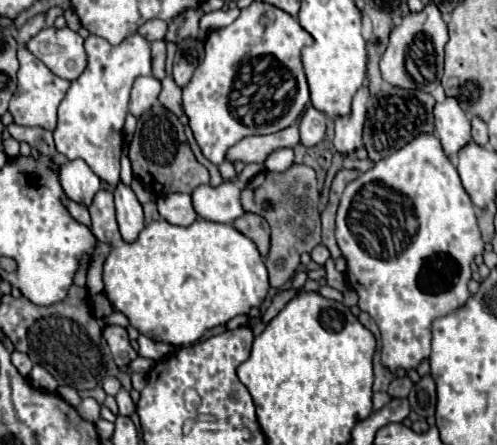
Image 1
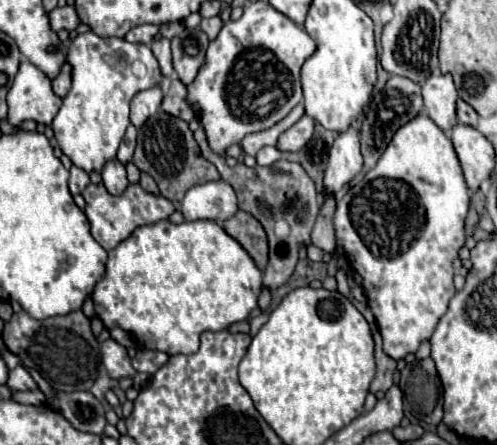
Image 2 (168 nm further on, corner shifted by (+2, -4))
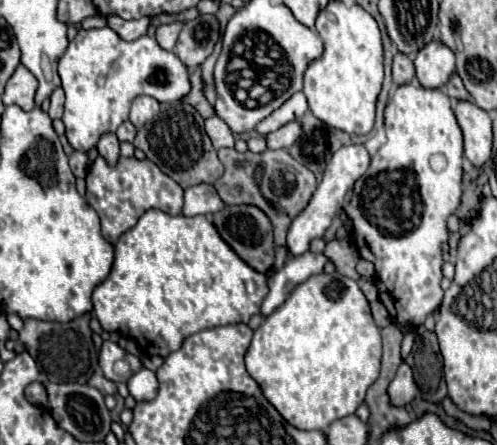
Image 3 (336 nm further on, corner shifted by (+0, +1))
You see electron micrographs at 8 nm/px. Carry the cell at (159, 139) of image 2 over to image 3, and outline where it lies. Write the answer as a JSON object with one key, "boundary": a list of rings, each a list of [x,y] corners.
{"boundary":[[[189,104],[171,106],[167,112],[159,114],[147,122],[135,136],[135,148],[143,150],[149,160],[153,160],[167,176],[171,176],[181,188],[197,184],[213,184],[221,178],[223,166],[217,158],[209,136],[205,134],[205,118]]]}

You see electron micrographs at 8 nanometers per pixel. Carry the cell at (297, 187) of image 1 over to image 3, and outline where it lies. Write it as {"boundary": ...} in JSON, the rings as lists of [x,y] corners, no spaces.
{"boundary":[[[221,148],[219,160],[225,166],[223,176],[213,184],[219,198],[225,204],[253,204],[261,208],[273,222],[275,232],[275,244],[285,246],[285,236],[291,220],[309,204],[317,180],[315,174],[293,160],[287,150],[265,150],[259,154],[253,152],[237,152],[235,148]]]}

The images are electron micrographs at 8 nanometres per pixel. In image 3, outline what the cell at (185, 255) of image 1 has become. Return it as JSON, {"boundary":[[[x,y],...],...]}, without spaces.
{"boundary":[[[147,210],[139,222],[117,240],[111,274],[93,290],[93,314],[103,330],[121,330],[121,334],[131,336],[141,354],[165,358],[169,352],[179,350],[183,340],[195,332],[225,324],[247,324],[249,318],[259,312],[265,296],[267,278],[257,274],[251,266],[245,266],[205,216],[187,218]]]}

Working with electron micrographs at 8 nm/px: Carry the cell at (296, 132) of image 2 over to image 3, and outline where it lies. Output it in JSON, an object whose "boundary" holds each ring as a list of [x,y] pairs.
{"boundary":[[[289,122],[275,130],[273,134],[267,134],[267,150],[279,150],[279,148],[289,148],[293,142],[301,136],[301,124],[299,122]]]}

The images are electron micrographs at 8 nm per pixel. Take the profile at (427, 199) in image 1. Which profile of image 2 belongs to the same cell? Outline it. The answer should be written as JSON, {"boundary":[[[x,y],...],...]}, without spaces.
{"boundary":[[[419,115],[401,127],[377,165],[337,201],[333,217],[337,245],[345,251],[351,269],[361,275],[361,287],[383,337],[383,351],[395,361],[417,353],[419,345],[431,339],[437,321],[457,293],[453,287],[453,261],[459,257],[459,249],[465,247],[467,211],[469,193],[455,149],[427,115]]]}

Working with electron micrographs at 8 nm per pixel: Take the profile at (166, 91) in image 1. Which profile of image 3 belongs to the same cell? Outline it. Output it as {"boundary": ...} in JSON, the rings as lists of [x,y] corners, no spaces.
{"boundary":[[[193,72],[191,74],[191,84],[193,84],[193,90],[189,92],[189,96],[185,96],[185,104],[191,104],[203,118],[211,118],[215,116],[215,108],[213,104],[209,104],[209,100],[205,98],[203,94],[203,78],[201,78],[201,72]]]}

